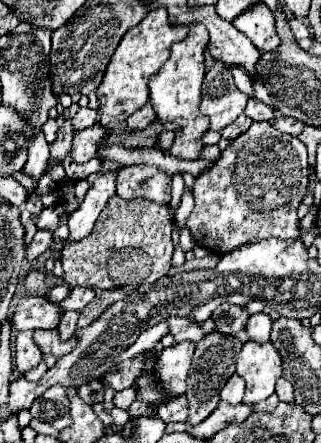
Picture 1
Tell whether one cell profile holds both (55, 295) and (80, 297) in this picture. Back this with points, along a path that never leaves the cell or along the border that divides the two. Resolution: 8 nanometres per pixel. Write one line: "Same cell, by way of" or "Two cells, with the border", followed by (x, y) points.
Two cells, with the border (60, 304), (71, 293), (70, 287)

